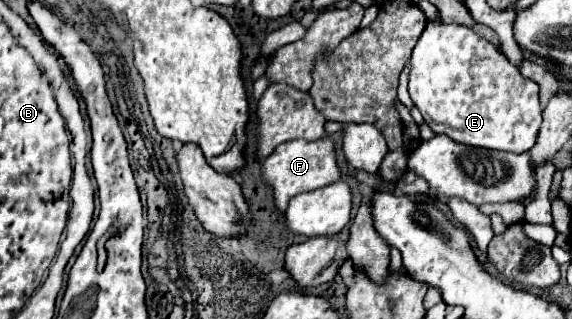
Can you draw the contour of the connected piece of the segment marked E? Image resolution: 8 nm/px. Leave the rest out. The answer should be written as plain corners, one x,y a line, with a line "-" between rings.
426,25
420,41
412,51
408,91
430,129
434,133
446,133
458,143
512,153
526,153
536,143
542,115
542,107
538,103
538,83
522,77
504,53
500,53
490,41
478,37
464,25

